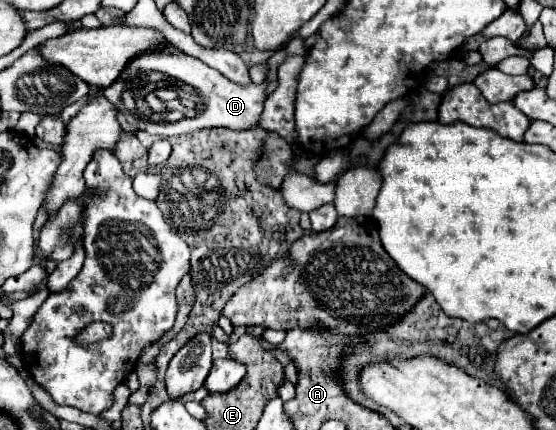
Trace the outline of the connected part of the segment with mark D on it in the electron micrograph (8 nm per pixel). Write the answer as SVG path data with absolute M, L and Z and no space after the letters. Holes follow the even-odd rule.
M164 44L164 46L160 46L160 48L146 50L146 52L134 56L134 58L128 62L128 66L122 70L120 78L118 78L112 86L102 88L102 90L96 90L96 92L92 90L88 96L85 96L74 104L64 106L57 114L42 115L34 114L34 112L22 112L22 116L20 116L18 124L16 124L16 130L32 138L32 136L34 136L34 126L36 126L45 116L59 118L67 125L70 122L69 120L76 116L85 104L90 100L94 100L94 98L100 98L100 96L106 98L108 102L112 102L118 110L122 110L122 112L126 114L126 118L128 118L130 124L134 124L138 130L146 130L146 132L150 132L150 134L176 136L176 134L186 134L186 132L200 130L200 128L220 128L220 126L232 128L232 130L238 130L238 128L244 130L244 128L250 128L250 126L256 126L256 124L258 124L258 116L260 116L262 106L264 106L264 100L266 100L266 96L268 96L268 92L266 92L268 86L270 86L270 82L250 84L250 86L234 86L234 82L230 82L228 78L224 78L222 74L218 74L218 70L206 66L206 64L200 62L198 58L192 58L192 56L188 56L188 54L180 52L180 50L176 50L172 44L170 44L170 46ZM152 70L162 72L162 74L166 74L166 76L170 76L170 78L174 78L174 80L180 80L180 82L190 84L190 86L204 98L204 112L198 114L198 116L194 116L194 118L188 118L188 120L182 118L182 120L176 122L176 124L170 124L170 122L144 122L142 118L136 118L134 114L130 114L130 112L124 108L124 104L122 104L122 92L124 92L124 88L126 88L126 82L128 82L128 80L134 80L134 78L140 78L142 74L152 72Z

